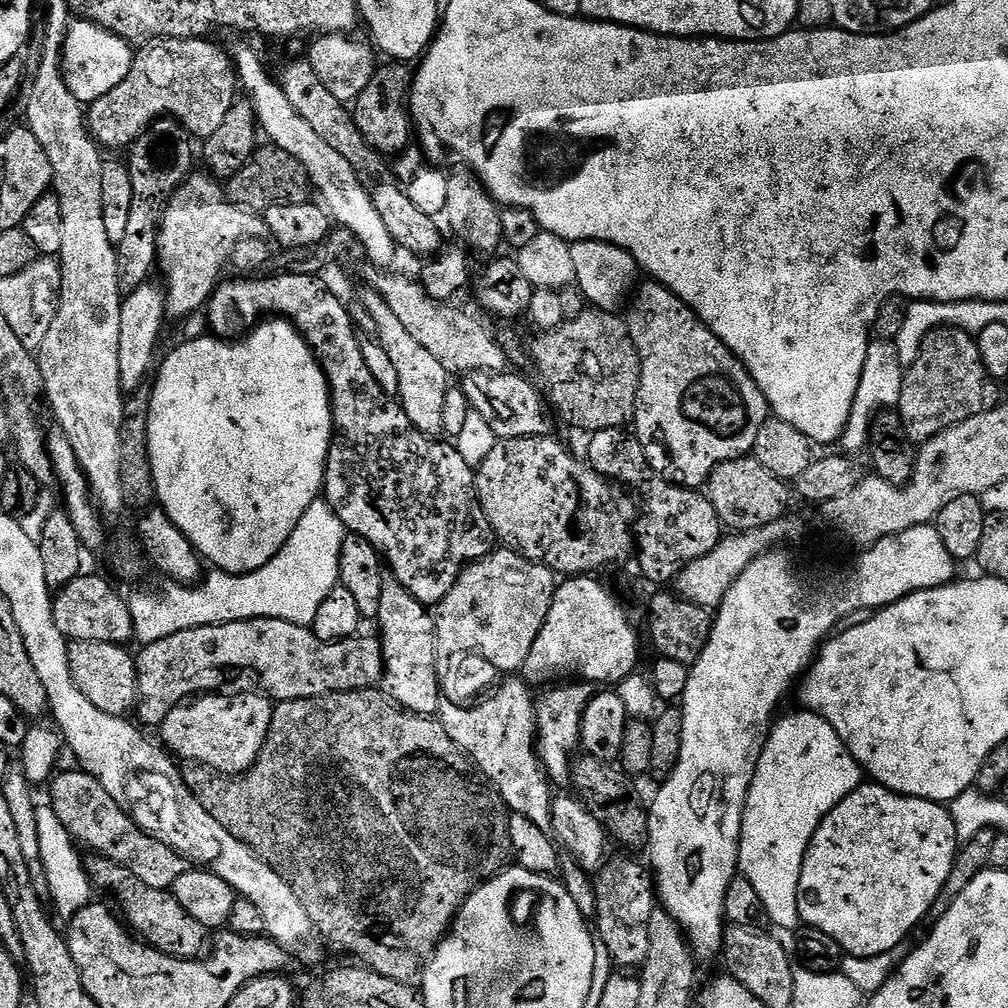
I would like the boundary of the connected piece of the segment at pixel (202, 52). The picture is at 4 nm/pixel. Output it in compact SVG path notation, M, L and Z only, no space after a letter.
M208 38L153 40L151 44L141 47L132 57L132 65L126 78L122 78L122 82L118 82L118 86L114 86L110 94L102 94L102 98L87 105L86 123L96 142L105 149L127 149L154 121L165 118L178 121L194 138L213 136L218 126L222 126L226 114L230 114L232 105L237 103L238 77L233 57L229 53L227 56L218 45L211 44L212 42Z

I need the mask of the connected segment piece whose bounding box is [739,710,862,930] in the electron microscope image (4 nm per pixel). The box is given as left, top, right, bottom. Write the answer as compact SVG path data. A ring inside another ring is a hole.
M796 710L793 716L783 716L775 721L774 727L768 733L768 740L758 758L756 773L746 798L744 821L740 831L739 871L743 879L748 880L762 898L768 920L780 928L796 930L802 924L798 910L798 882L808 847L826 814L830 814L830 810L834 810L834 806L838 806L842 798L860 787L862 765L844 745L836 729L821 716L803 710Z

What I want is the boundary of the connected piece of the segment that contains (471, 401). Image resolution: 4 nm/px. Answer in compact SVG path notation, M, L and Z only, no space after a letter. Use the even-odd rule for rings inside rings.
M512 370L503 372L470 372L463 377L462 387L466 398L468 399L468 407L471 411L482 414L482 418L486 418L490 430L494 430L494 434L501 440L513 440L514 438L522 438L523 436L546 436L549 435L548 429L548 412L544 409L546 400L540 397L540 392L527 380L524 376L515 376Z

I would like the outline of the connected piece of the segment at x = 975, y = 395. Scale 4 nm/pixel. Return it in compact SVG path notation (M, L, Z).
M935 328L922 342L918 358L907 368L898 411L908 439L916 446L1001 403L1001 385L986 370L975 335L960 328Z

